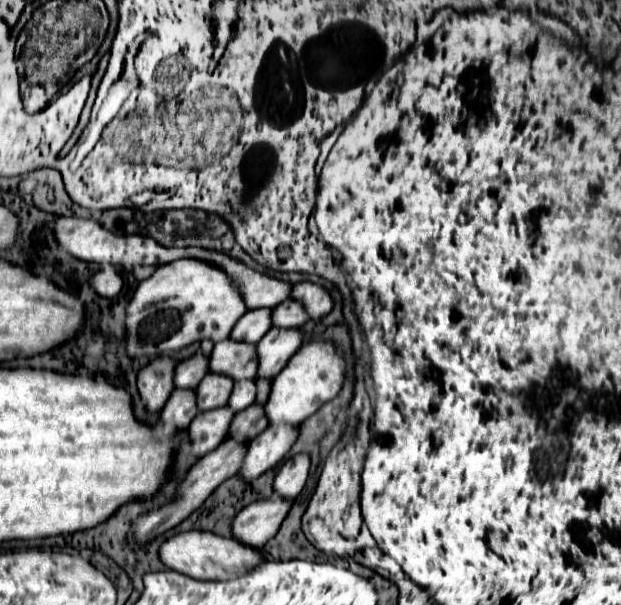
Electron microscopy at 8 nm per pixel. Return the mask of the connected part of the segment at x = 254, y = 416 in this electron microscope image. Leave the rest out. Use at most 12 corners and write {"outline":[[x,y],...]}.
{"outline":[[251,404],[235,414],[229,434],[249,440],[269,420],[265,404]]}

